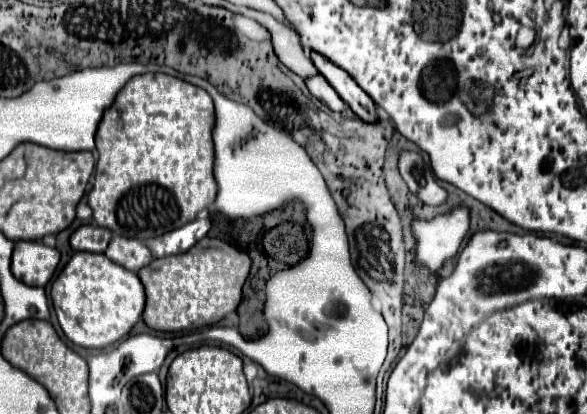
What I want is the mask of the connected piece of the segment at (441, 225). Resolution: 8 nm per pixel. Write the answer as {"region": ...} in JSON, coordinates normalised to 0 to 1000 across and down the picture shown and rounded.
{"region":[[[780,495],[770,510],[743,519],[736,529],[712,529],[709,524],[698,539],[698,558],[709,582],[709,601],[705,601],[709,606],[709,626],[705,626],[709,645],[722,645],[736,664],[746,664],[746,655],[777,621],[784,587],[790,582],[790,572],[801,558],[801,505],[794,495]]]}

